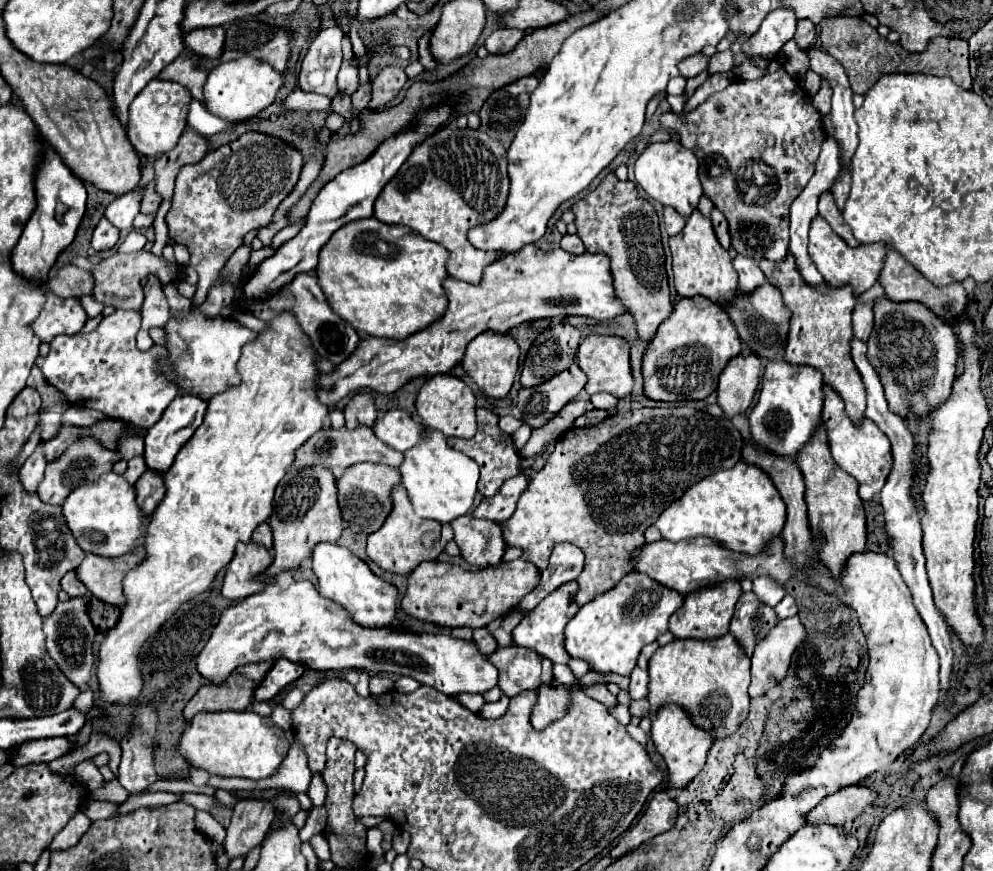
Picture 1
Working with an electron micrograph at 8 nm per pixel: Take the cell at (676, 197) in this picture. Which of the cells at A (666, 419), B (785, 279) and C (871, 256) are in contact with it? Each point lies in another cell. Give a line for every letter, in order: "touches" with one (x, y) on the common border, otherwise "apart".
A: apart
B: apart
C: apart

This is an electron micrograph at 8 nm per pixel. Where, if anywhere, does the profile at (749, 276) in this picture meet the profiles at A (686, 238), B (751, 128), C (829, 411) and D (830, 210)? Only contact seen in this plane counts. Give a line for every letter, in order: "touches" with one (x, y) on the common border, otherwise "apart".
A: touches (736, 274)
B: touches (749, 256)
C: apart
D: apart

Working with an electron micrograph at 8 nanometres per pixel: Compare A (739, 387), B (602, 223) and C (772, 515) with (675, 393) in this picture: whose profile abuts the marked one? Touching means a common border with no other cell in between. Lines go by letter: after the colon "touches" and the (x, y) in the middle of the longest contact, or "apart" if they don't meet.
A: touches (725, 367)
B: touches (661, 322)
C: apart

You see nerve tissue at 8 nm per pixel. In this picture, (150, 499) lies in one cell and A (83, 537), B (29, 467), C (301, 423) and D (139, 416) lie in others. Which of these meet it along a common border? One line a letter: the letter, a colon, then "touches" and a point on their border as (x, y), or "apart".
A: touches (137, 503)
B: apart
C: touches (163, 483)
D: apart

